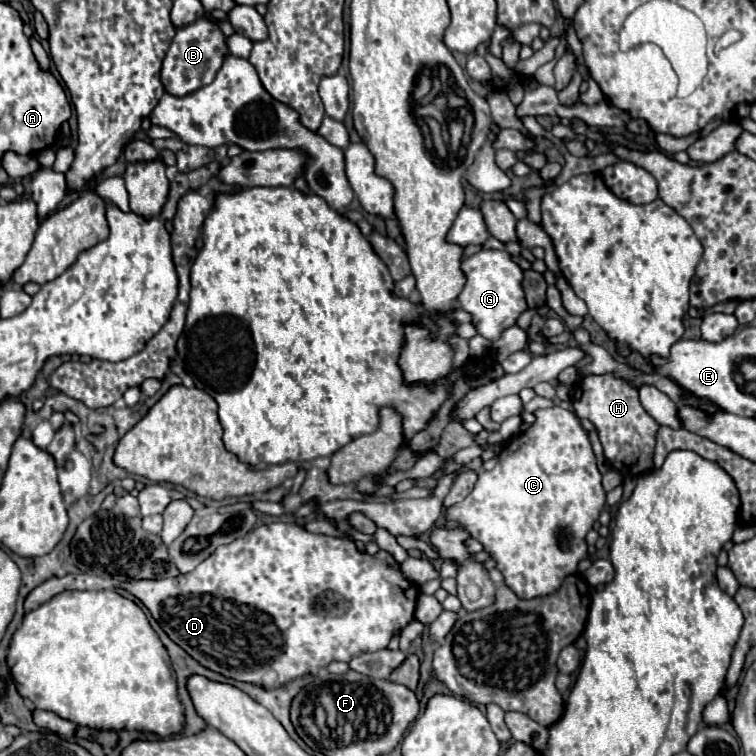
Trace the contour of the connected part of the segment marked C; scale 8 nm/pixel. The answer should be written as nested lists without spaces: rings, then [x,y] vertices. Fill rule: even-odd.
[[[547,407],[547,409],[537,409],[533,411],[533,417],[535,421],[531,423],[531,427],[527,427],[525,431],[521,431],[517,437],[513,437],[501,451],[499,455],[499,461],[495,465],[493,471],[479,471],[479,479],[473,487],[473,491],[469,493],[467,499],[463,499],[461,503],[445,509],[445,523],[451,527],[451,525],[463,525],[473,539],[481,541],[485,545],[485,551],[489,551],[493,555],[493,559],[497,561],[497,567],[499,571],[503,573],[505,577],[505,583],[523,599],[531,599],[531,597],[537,597],[537,595],[549,595],[553,593],[555,589],[559,589],[561,581],[569,575],[569,573],[577,573],[577,565],[581,559],[585,559],[587,555],[587,543],[585,543],[585,535],[587,531],[593,527],[593,523],[599,519],[599,513],[601,509],[605,507],[605,489],[601,485],[601,473],[597,469],[597,457],[593,453],[593,445],[589,441],[589,435],[587,431],[581,427],[581,419],[577,417],[577,413],[569,411],[569,409],[563,409],[563,407]]]

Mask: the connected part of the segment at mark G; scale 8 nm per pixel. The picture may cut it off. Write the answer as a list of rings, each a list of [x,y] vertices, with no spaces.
[[[483,249],[467,259],[463,259],[461,269],[467,277],[467,283],[459,295],[461,309],[473,315],[479,335],[495,343],[503,329],[515,325],[519,315],[527,309],[525,291],[523,291],[523,269],[511,259],[507,251]]]

